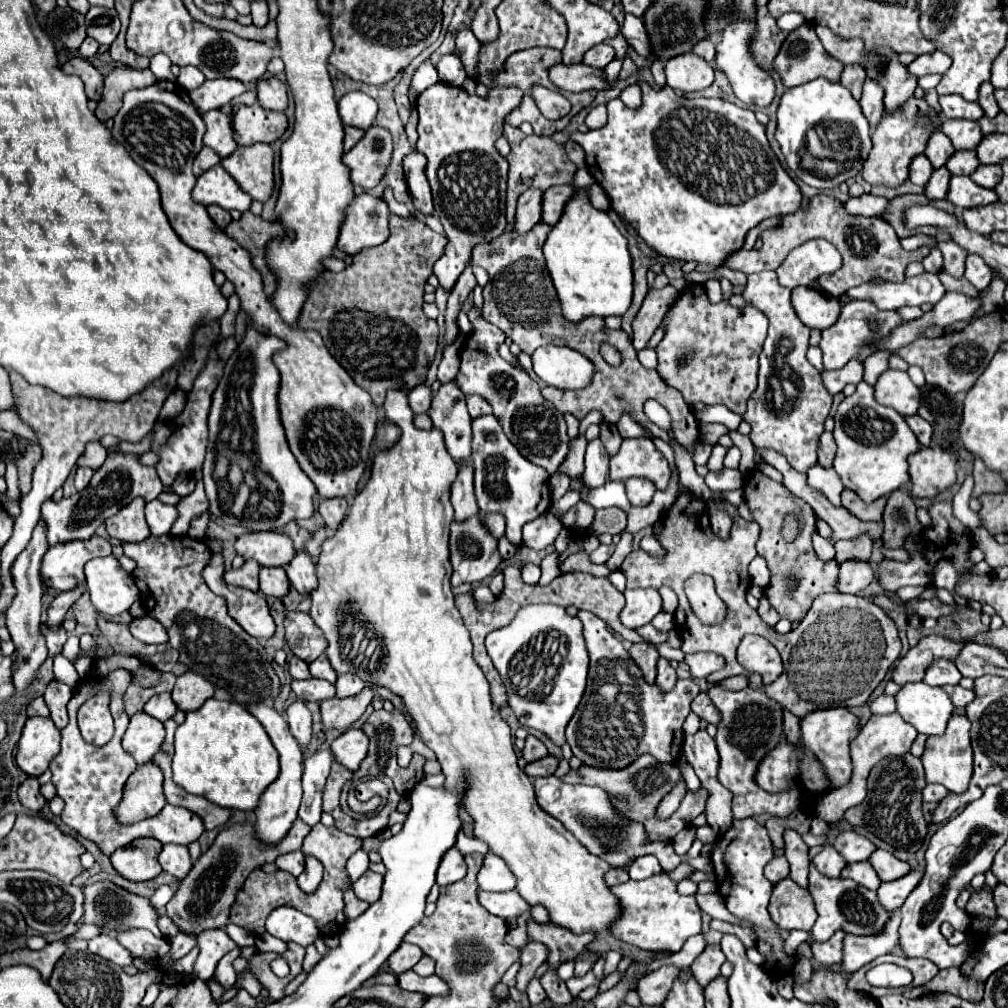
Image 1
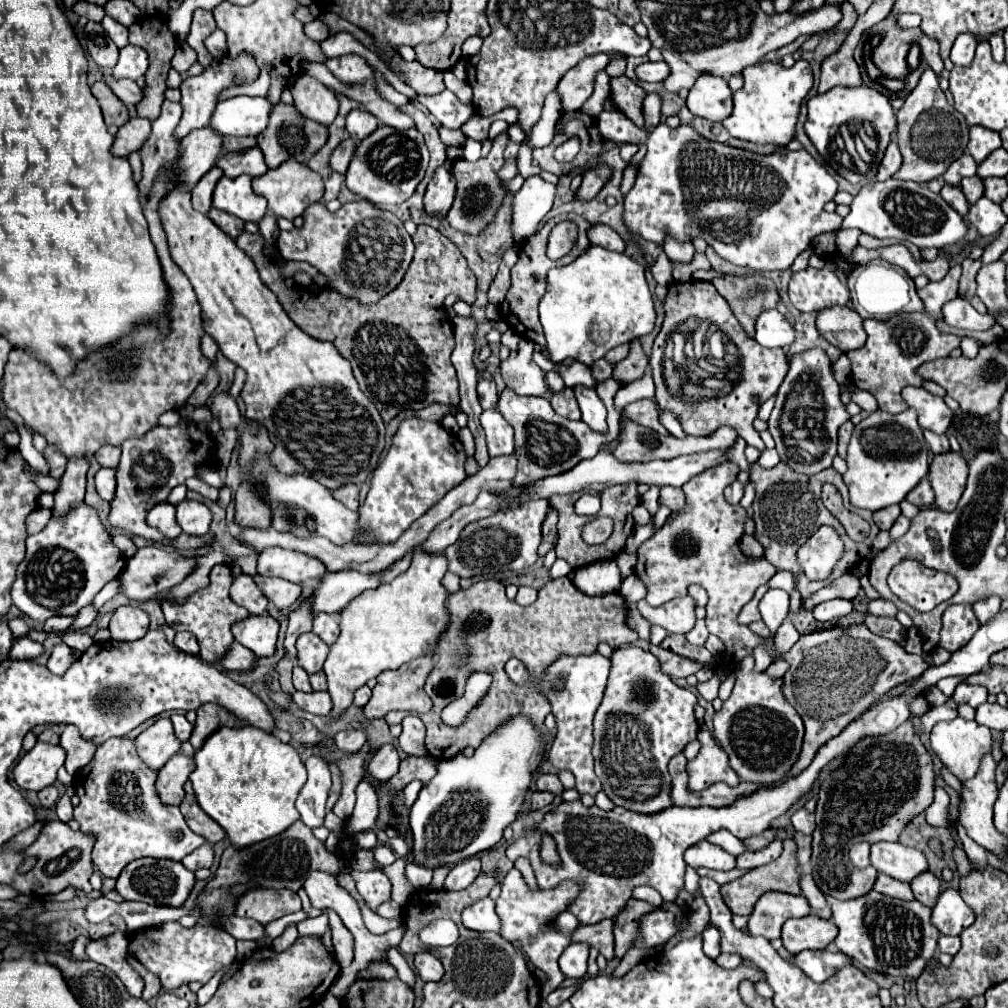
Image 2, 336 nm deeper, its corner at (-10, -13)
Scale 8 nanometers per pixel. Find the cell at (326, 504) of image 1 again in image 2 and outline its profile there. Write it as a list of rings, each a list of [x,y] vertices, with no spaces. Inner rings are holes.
[[[347,483],[347,487],[339,487],[333,491],[335,499],[339,499],[345,507],[351,507],[353,511],[359,509],[359,485]]]

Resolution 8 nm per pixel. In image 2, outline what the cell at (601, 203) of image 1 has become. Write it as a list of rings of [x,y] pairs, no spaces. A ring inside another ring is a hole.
[[[593,225],[587,235],[589,235],[593,245],[605,247],[605,249],[611,249],[611,251],[617,251],[617,253],[625,253],[625,241],[621,239],[619,233],[615,233],[607,225]]]

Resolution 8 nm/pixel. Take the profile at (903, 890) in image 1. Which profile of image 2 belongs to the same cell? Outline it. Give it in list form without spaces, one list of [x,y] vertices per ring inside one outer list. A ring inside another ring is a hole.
[[[945,889],[939,895],[937,905],[933,907],[931,921],[943,935],[959,935],[963,929],[967,929],[975,921],[975,913],[971,907],[961,899],[959,891]]]

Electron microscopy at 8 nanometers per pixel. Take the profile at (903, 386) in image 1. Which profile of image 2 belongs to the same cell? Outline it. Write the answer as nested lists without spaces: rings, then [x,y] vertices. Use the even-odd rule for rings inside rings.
[[[905,387],[901,391],[903,399],[909,407],[913,407],[919,415],[919,425],[933,433],[945,433],[951,425],[953,411],[945,405],[941,397],[931,395],[923,387]]]

